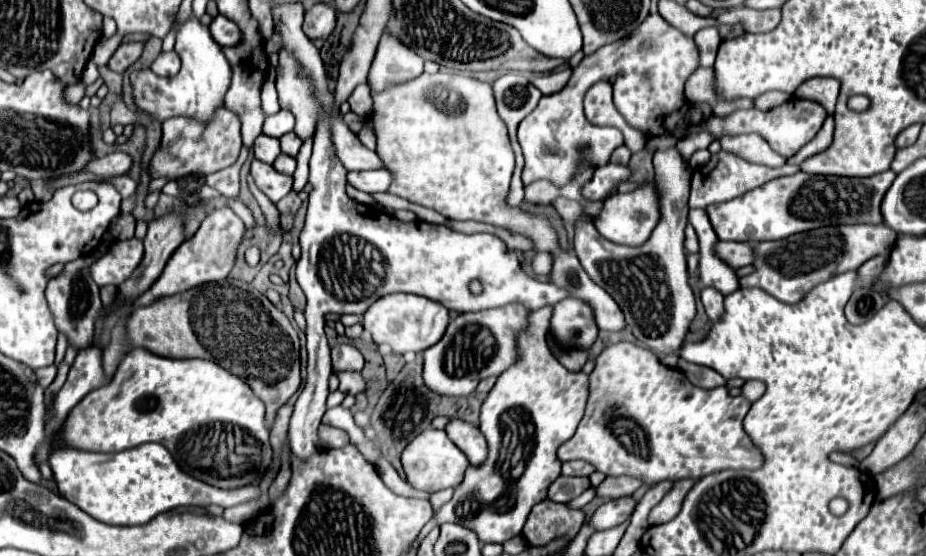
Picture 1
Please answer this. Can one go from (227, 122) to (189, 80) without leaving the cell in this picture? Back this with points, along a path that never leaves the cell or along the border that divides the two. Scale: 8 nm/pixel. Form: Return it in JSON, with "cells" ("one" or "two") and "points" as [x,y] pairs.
{"cells":"two","points":[[162,122],[177,116],[188,116],[198,121],[210,122],[216,109],[224,103]]}

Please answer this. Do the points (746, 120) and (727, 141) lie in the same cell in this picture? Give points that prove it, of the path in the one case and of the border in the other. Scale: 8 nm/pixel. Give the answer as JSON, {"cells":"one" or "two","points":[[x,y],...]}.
{"cells":"two","points":[[720,140],[722,135],[725,134],[759,133],[775,152],[788,158]]}

